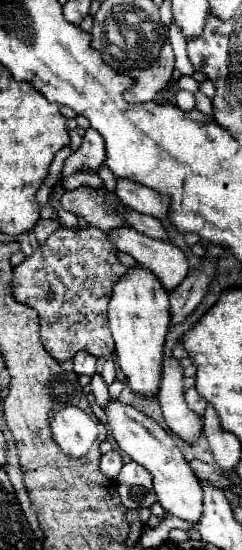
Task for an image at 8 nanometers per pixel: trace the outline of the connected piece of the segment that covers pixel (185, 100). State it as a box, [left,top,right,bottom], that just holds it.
[175,90,195,110]

